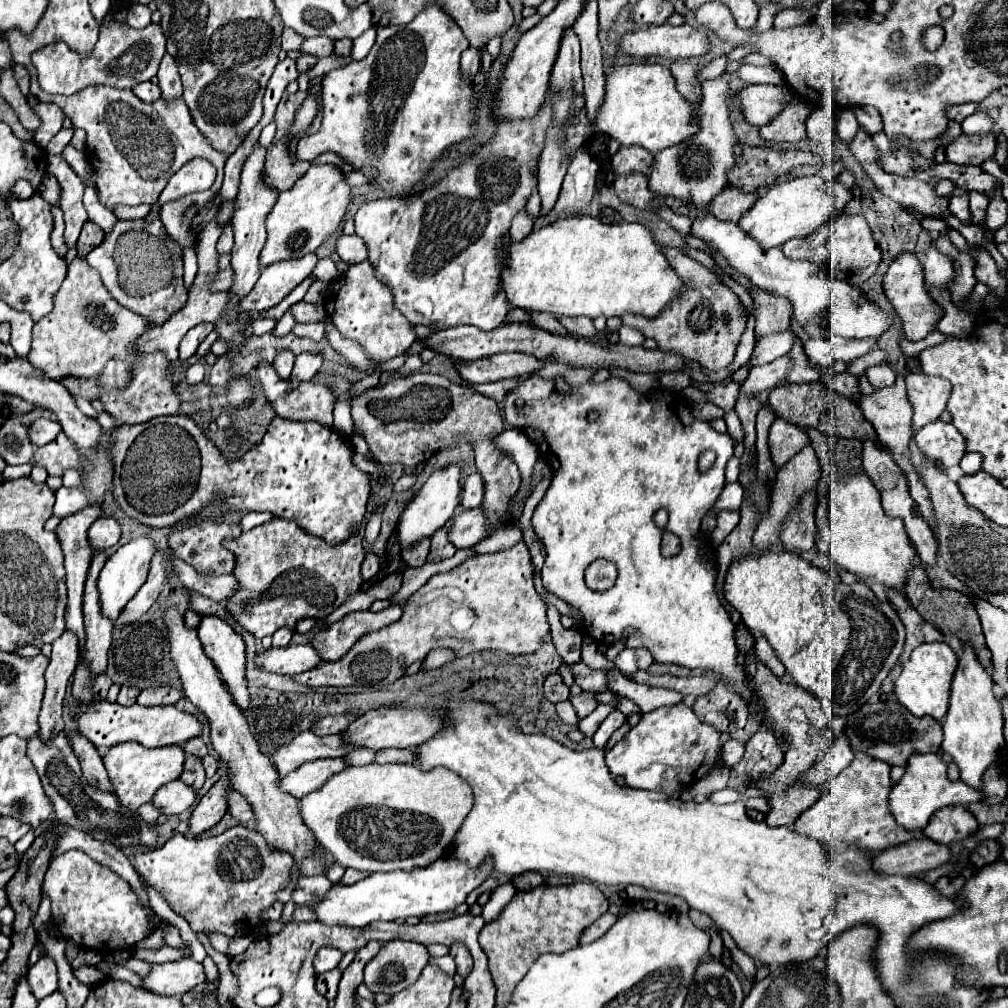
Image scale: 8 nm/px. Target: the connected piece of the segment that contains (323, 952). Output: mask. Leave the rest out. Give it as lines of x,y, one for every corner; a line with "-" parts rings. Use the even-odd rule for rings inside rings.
320,948
314,958
314,968
318,974
334,970
338,966
340,958
342,958
342,952
338,952
336,948

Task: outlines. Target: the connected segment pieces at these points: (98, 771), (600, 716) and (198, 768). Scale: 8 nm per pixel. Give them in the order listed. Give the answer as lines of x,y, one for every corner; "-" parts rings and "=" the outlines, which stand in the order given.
80,732
68,734
68,740
70,740
70,746
74,748
74,754
80,760
80,766
82,766
82,772
84,772
86,780
112,792
112,784
108,780
106,768
102,764
102,758
100,758
98,750
94,748
94,744
90,744
=
600,704
590,716
586,716
584,720
580,720
580,724
578,724
580,732
582,732
586,738
592,738
594,732
598,730
598,726
602,724
602,720
604,720
614,708
616,708
614,704
=
188,756
186,758
186,766
184,766
184,772
180,776
182,780
186,780
186,784
190,784
192,788
202,788
204,780
206,780
206,774
204,774
204,768
202,768
202,760
196,758
196,756

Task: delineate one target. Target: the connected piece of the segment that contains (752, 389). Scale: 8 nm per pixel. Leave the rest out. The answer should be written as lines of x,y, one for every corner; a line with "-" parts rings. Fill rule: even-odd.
786,354
770,364
754,366
746,378
746,382
740,388
740,394
758,394
762,390
770,390
776,384
782,384
792,368
792,358

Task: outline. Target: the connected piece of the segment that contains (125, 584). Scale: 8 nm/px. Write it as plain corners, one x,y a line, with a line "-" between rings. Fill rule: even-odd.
138,536
134,540
130,540
128,544
120,546
104,564
100,578
98,578
98,592
100,592
100,604
102,604
102,612
104,616
108,616
110,620
116,620
118,614
122,612
122,608
128,604
128,600
140,590
140,586
146,582
148,570
150,570
150,560
156,552
156,544
154,538
150,536

